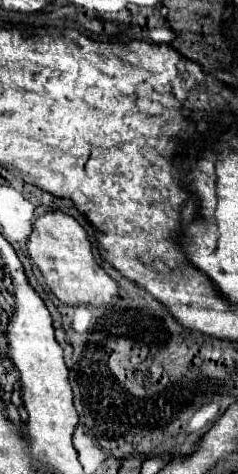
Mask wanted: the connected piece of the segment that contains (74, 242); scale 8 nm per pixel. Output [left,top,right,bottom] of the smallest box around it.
[28,210,118,306]

